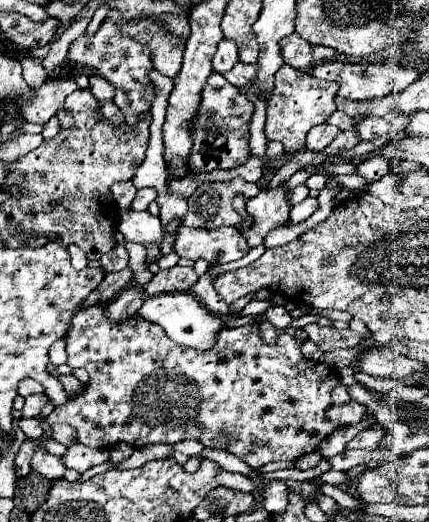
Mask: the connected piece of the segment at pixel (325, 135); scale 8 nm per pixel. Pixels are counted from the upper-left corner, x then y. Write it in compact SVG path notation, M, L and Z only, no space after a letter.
M330 123L316 125L314 129L310 129L310 133L308 133L308 137L306 137L306 147L308 147L310 151L324 149L338 133L340 133L340 129L334 127L334 125L330 125Z

